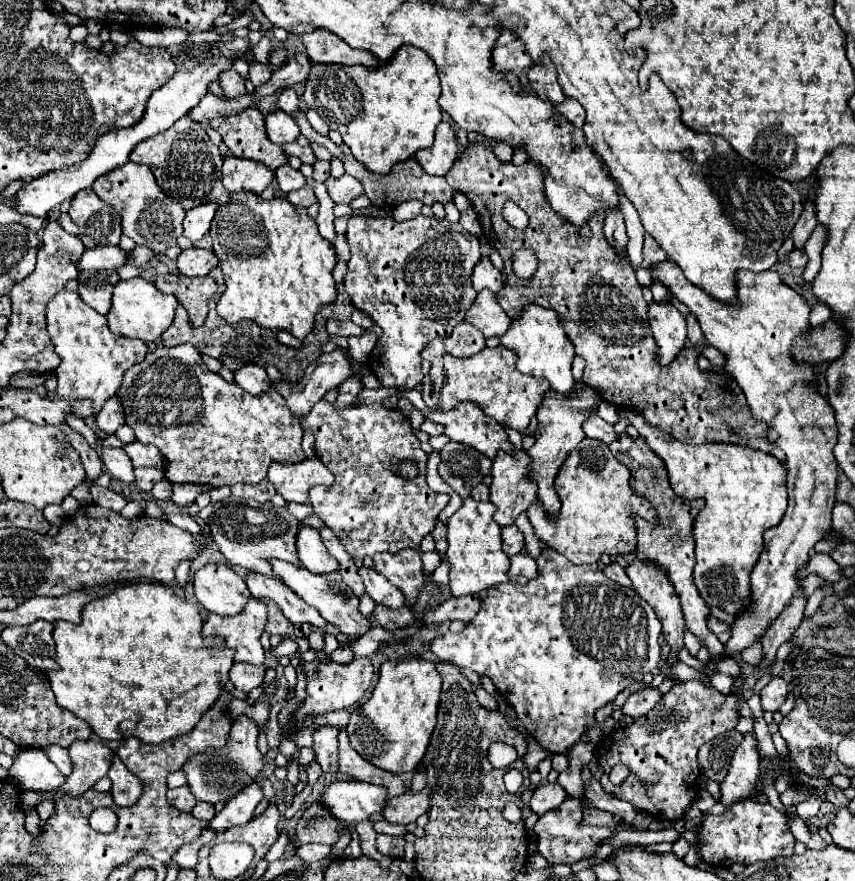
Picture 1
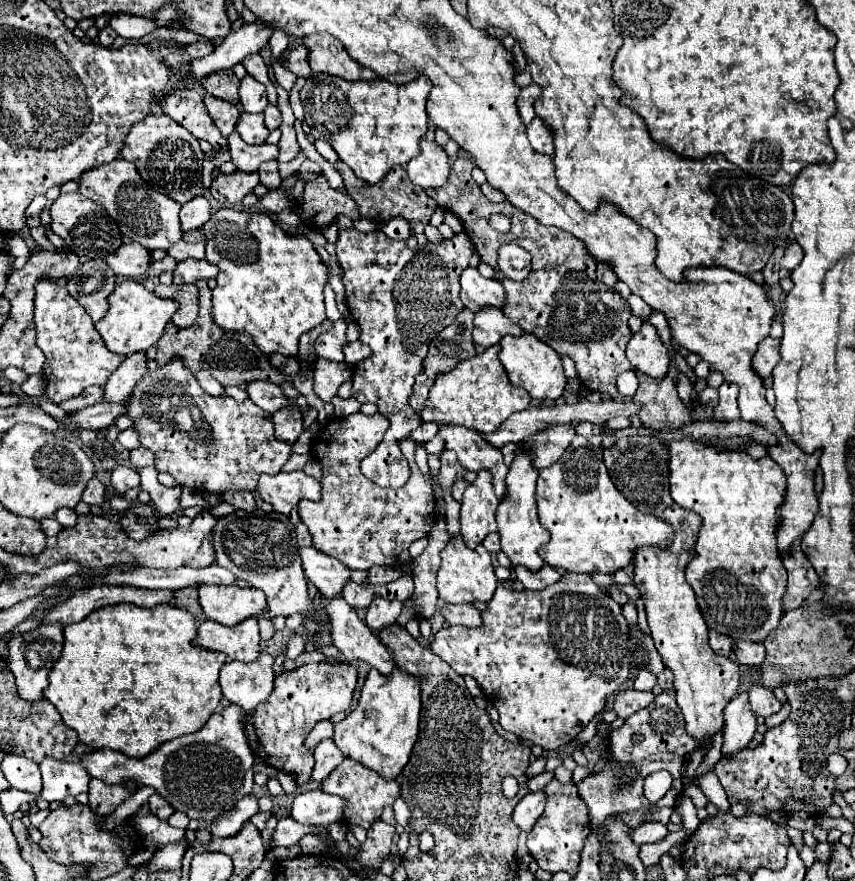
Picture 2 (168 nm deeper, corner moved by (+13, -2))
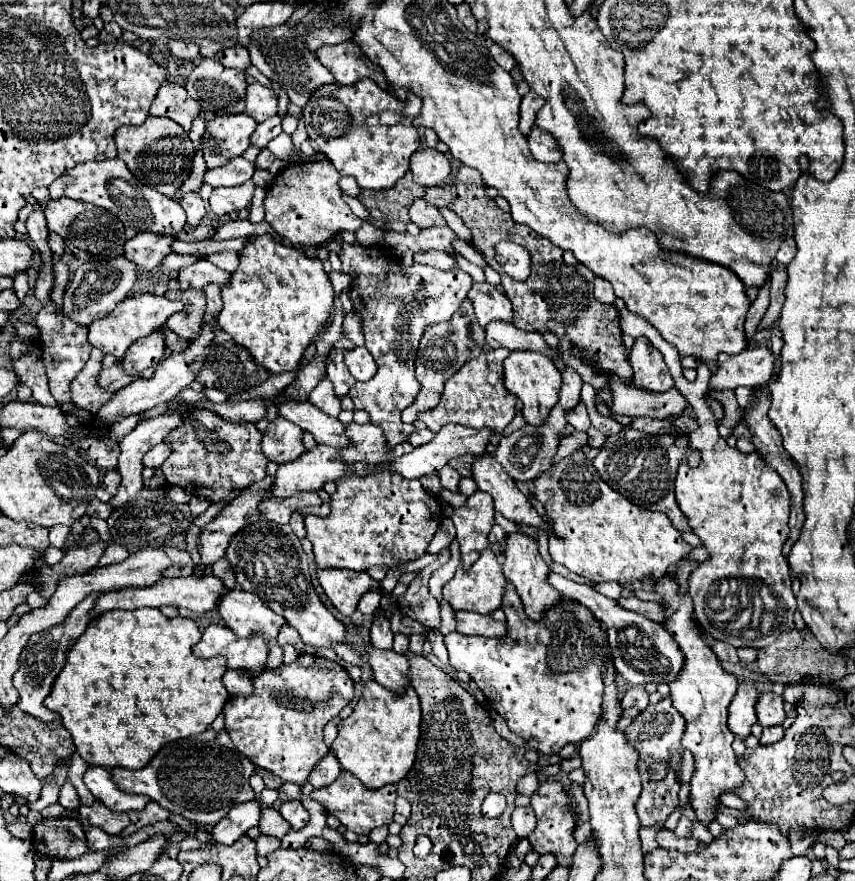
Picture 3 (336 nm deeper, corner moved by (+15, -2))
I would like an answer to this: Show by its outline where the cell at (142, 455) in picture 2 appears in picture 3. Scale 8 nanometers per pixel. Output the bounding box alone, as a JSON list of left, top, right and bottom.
[142,443,172,469]

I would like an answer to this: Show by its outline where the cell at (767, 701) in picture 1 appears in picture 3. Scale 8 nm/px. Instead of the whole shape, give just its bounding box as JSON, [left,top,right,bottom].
[756,693,786,727]

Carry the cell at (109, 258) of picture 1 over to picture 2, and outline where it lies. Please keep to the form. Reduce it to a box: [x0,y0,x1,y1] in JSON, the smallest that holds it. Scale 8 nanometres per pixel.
[104,243,150,277]

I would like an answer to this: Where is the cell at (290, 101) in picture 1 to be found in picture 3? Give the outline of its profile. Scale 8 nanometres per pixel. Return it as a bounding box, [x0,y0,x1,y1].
[252,115,282,149]

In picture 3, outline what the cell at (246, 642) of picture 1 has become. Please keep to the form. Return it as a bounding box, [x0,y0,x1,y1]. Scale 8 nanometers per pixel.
[192,625,268,677]

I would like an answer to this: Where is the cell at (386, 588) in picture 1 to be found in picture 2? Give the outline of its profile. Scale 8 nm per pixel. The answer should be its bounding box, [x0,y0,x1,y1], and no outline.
[366,595,402,631]

